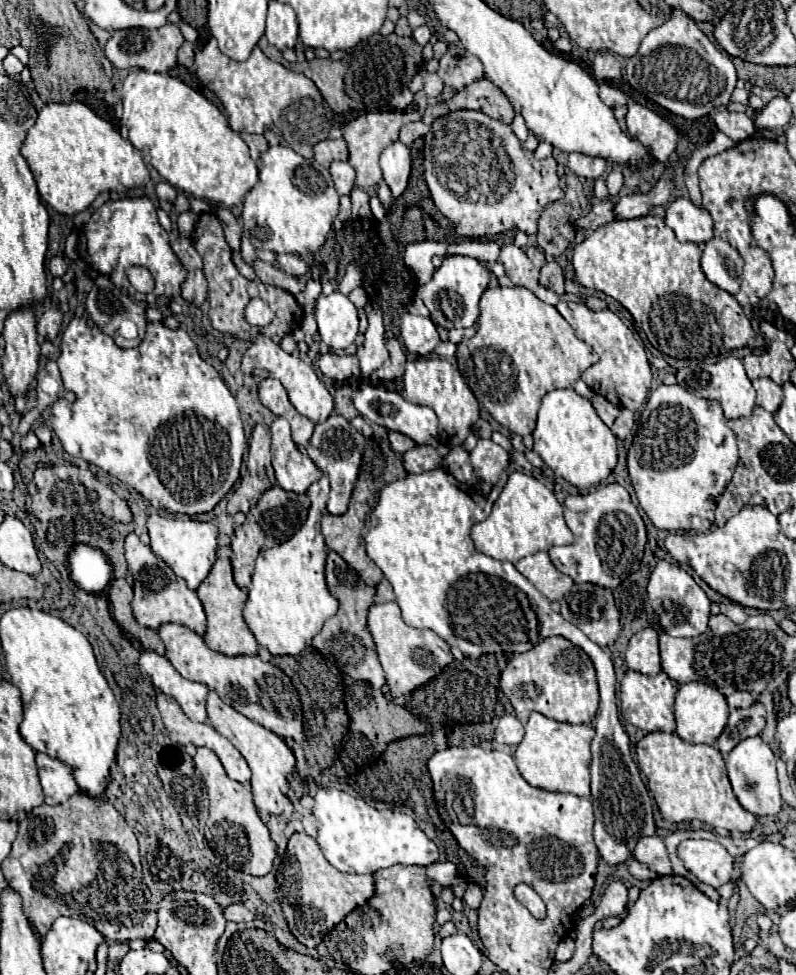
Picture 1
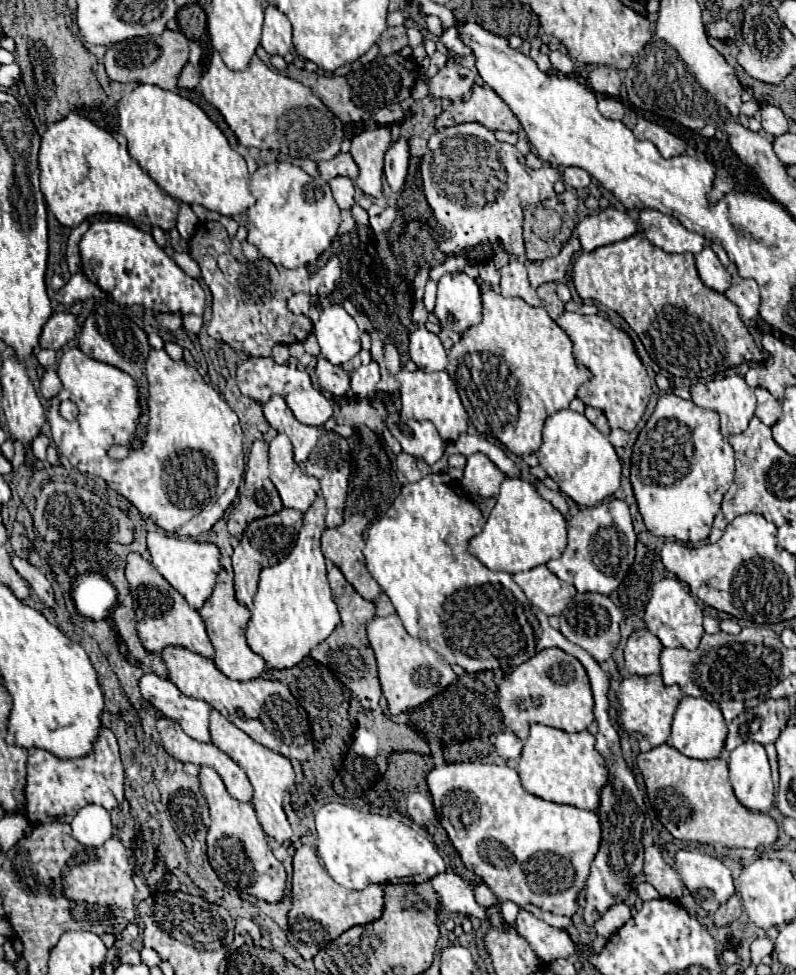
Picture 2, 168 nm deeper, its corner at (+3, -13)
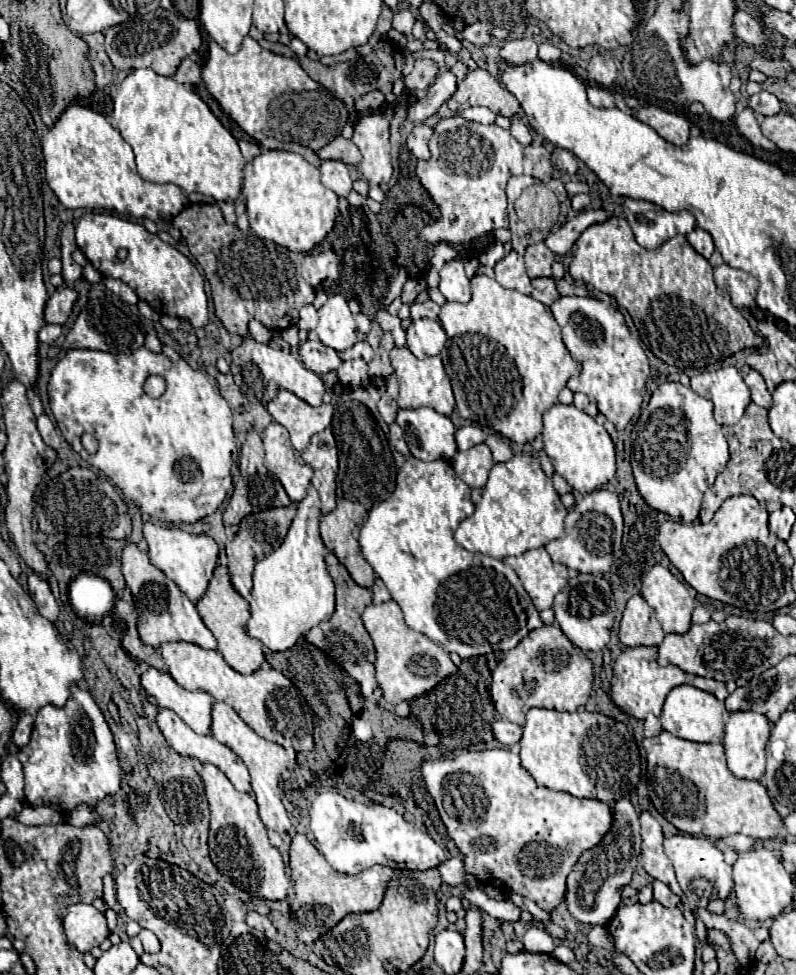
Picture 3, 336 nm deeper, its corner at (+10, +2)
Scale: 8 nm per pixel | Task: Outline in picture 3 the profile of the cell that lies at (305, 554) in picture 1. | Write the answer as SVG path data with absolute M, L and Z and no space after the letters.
M309 486L307 496L297 504L297 516L285 542L255 566L247 634L261 640L273 652L289 650L307 630L335 612L335 584L325 566L327 548L319 536L319 518L321 500L317 490Z

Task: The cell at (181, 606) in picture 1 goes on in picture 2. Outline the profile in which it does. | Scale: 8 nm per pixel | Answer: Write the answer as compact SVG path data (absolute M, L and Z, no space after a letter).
M130 553L126 563L126 579L130 583L130 593L134 599L138 637L148 651L160 653L166 645L178 645L202 657L208 657L208 659L214 657L212 643L206 635L204 621L200 619L198 611L186 603L186 599L152 567L150 561L144 561L138 553Z

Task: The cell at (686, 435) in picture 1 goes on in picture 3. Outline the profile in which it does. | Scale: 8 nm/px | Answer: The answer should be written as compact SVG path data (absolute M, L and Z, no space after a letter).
M679 382L659 384L647 408L641 410L641 416L633 426L631 444L633 444L631 466L633 466L635 482L641 496L647 500L647 504L651 504L651 508L655 510L669 514L671 520L675 522L695 522L699 518L699 508L701 508L705 490L715 482L715 476L723 472L729 460L727 440L723 436L721 426L713 418L711 400L695 394L691 388L685 388Z

